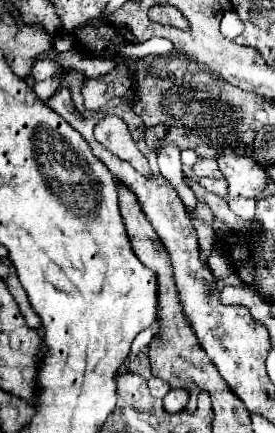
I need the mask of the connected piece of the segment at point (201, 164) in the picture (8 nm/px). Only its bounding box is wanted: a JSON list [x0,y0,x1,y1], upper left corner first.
[192,158,222,178]

